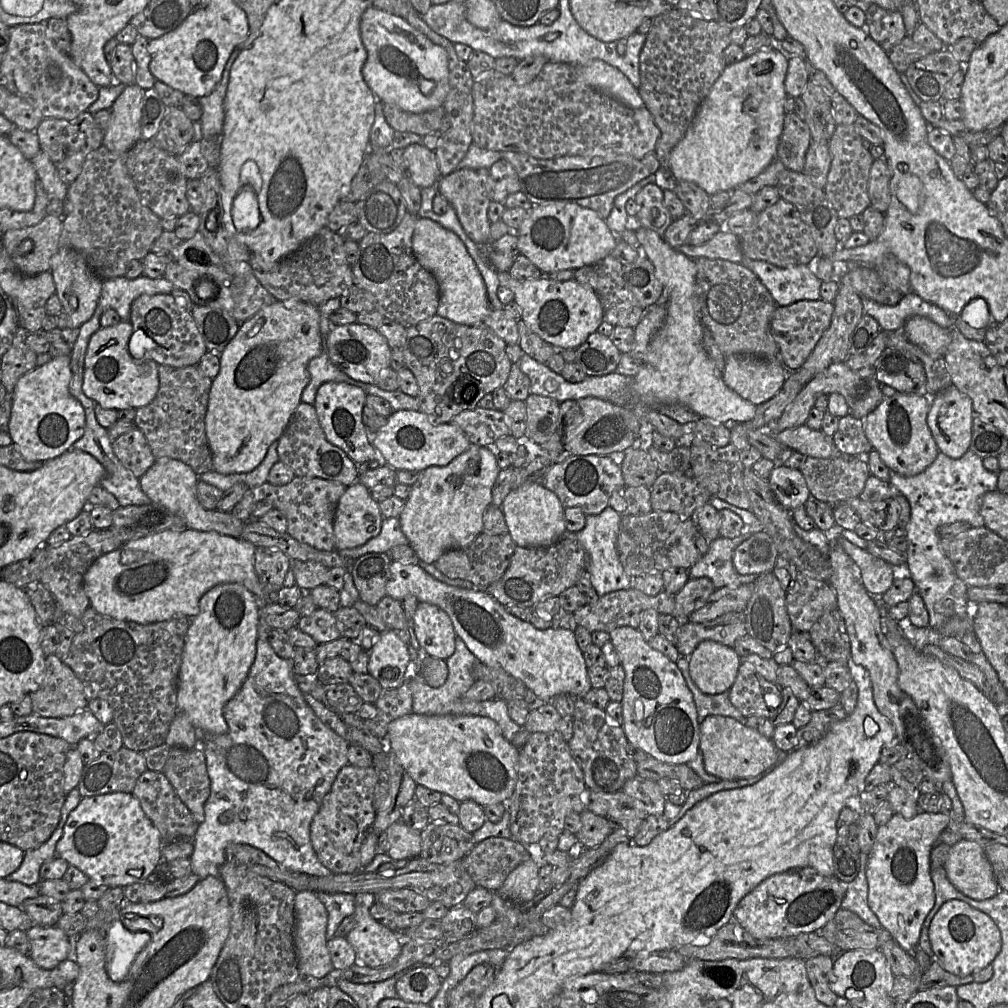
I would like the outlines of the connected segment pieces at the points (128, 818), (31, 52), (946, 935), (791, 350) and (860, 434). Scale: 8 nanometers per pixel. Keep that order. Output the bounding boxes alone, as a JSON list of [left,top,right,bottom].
[[56,792,164,888],[1,22,99,120],[927,900,1002,977],[770,300,834,370],[832,414,873,456]]

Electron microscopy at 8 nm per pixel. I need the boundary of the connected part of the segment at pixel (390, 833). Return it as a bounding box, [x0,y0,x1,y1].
[386,821,421,860]

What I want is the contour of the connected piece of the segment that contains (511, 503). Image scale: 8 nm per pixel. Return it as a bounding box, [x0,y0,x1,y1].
[500,482,567,547]

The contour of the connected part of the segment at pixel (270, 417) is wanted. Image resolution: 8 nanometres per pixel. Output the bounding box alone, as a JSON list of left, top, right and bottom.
[205,301,321,474]

